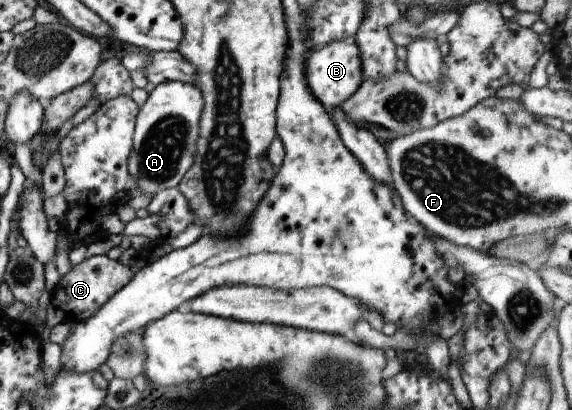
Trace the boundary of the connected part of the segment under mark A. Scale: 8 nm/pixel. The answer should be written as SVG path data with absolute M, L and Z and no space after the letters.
M165 81L155 85L143 106L138 108L135 117L131 154L127 158L127 172L131 176L128 185L132 183L140 194L155 194L178 185L195 158L193 152L195 152L197 124L199 124L197 116L201 114L201 106L203 106L201 94L193 83Z

